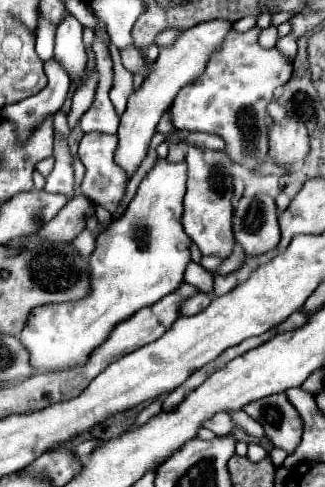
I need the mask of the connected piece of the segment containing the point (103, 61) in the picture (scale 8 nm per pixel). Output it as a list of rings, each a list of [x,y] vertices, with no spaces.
[[[94,40],[92,46],[94,54],[96,54],[96,64],[98,64],[98,88],[96,88],[96,96],[92,106],[84,112],[84,116],[80,118],[80,128],[84,132],[104,132],[104,134],[116,134],[118,132],[118,124],[120,124],[120,116],[116,114],[108,92],[112,86],[112,60],[110,60],[110,52],[102,48],[102,44],[98,40]]]

